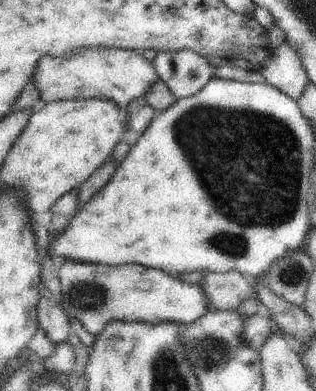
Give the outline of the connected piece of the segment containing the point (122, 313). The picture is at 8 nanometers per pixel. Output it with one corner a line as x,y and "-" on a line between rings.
60,260
59,277
56,281
56,296
62,308
70,316
77,318
88,332
95,336
107,325
108,321
148,321
149,325
159,322
177,322
191,324
206,314
209,301
198,283
186,284
176,280
177,275
170,275
162,270
144,268
140,264
124,264
124,266
104,266
91,262

